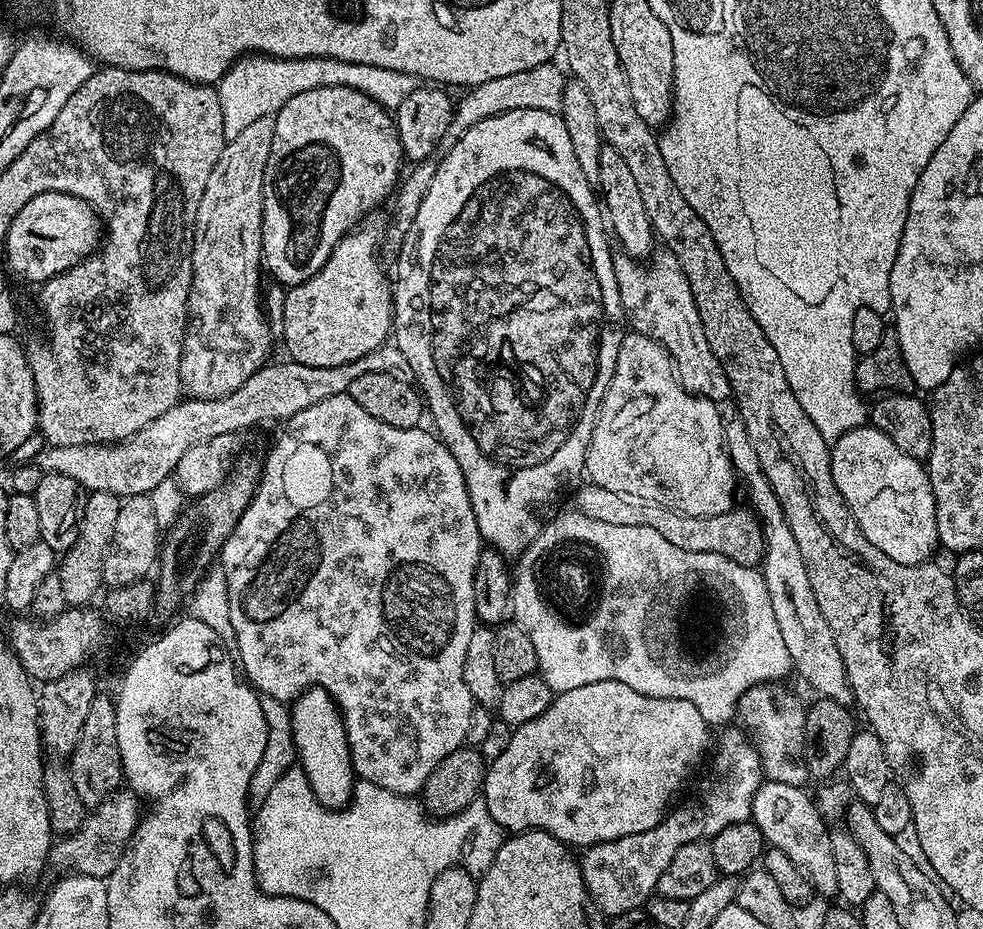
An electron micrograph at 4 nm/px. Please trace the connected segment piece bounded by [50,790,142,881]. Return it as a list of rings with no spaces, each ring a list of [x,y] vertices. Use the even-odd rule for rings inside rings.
[[[117,790],[110,799],[91,809],[90,815],[84,819],[82,826],[73,836],[57,839],[53,843],[50,868],[53,868],[56,874],[93,876],[107,881],[108,875],[118,866],[124,849],[136,835],[136,827],[142,819],[139,803],[141,804],[141,801],[131,791]]]

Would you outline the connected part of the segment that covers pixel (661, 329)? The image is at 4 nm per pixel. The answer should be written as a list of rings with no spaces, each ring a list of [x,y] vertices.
[[[667,250],[653,251],[647,262],[641,262],[635,256],[616,254],[612,265],[627,327],[646,338],[657,340],[672,355],[676,376],[685,392],[705,396],[717,406],[729,403],[732,387],[726,378],[726,370],[722,370],[714,350],[710,350],[710,342],[706,342],[706,330],[702,326],[690,282],[686,282],[686,274],[682,266],[678,266],[678,258]]]

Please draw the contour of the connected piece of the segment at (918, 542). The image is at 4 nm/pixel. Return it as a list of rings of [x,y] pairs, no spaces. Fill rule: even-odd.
[[[871,426],[855,428],[842,438],[831,441],[832,477],[834,486],[842,494],[858,530],[886,558],[894,558],[899,564],[926,564],[933,559],[932,551],[937,551],[940,539],[938,538],[938,522],[936,521],[936,503],[930,486],[927,467],[910,454],[902,454],[882,430]]]

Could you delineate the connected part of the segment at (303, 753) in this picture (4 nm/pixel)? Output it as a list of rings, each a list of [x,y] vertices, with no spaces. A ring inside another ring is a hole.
[[[308,688],[291,701],[290,711],[298,767],[306,774],[310,790],[324,808],[335,810],[345,807],[352,798],[358,777],[352,770],[344,718],[336,706],[335,698],[325,688]]]

